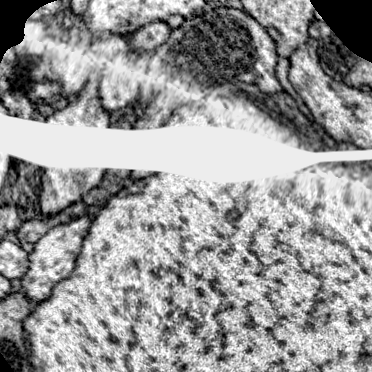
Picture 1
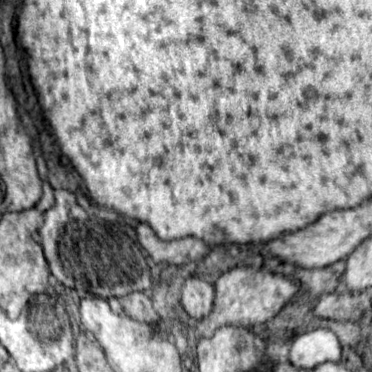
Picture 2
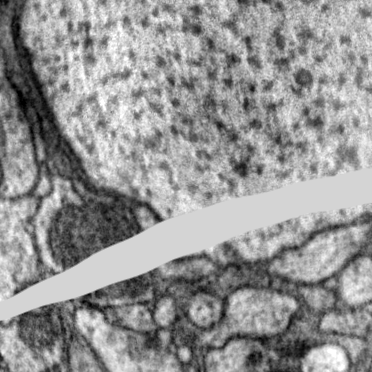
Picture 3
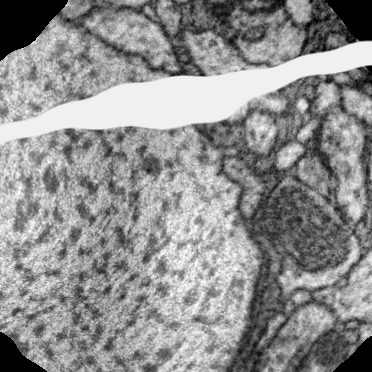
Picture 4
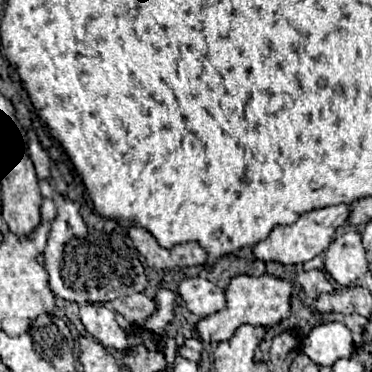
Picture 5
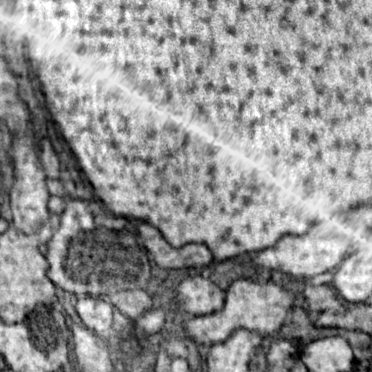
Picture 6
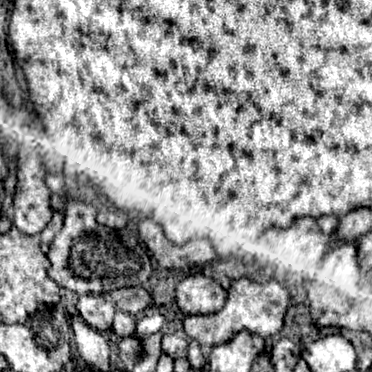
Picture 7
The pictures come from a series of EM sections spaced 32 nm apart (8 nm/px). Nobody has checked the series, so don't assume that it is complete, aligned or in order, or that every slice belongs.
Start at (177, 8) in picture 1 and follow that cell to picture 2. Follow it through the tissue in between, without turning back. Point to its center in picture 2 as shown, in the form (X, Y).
(133, 350)

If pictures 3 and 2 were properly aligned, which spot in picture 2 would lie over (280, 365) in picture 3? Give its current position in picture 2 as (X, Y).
(266, 354)

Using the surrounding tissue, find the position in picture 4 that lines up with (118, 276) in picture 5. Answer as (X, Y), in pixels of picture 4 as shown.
(298, 206)

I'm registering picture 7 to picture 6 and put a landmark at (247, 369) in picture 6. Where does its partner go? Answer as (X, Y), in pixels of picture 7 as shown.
(248, 368)

